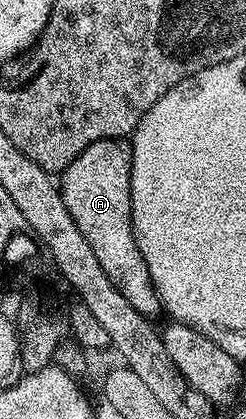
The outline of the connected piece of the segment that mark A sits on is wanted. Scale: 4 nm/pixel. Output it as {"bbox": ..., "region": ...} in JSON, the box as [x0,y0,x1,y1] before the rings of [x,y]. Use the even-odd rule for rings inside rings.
{"bbox":[59,137,162,319],"region":[[[103,137],[100,141],[88,145],[70,165],[65,168],[65,172],[60,174],[59,188],[63,195],[63,203],[67,203],[67,211],[71,211],[71,219],[75,219],[75,227],[79,227],[79,231],[83,231],[83,239],[87,239],[87,243],[91,243],[91,251],[95,251],[95,259],[99,259],[99,264],[103,266],[103,271],[107,271],[107,279],[111,279],[111,283],[115,283],[115,287],[123,295],[123,299],[127,299],[127,303],[131,303],[131,307],[135,307],[135,311],[139,311],[145,317],[150,319],[156,318],[156,313],[162,312],[161,300],[153,286],[151,279],[151,271],[147,271],[147,263],[143,263],[143,251],[139,251],[139,247],[135,243],[135,235],[133,233],[133,220],[131,219],[131,159],[133,151],[130,142],[125,139],[116,137]]]}

